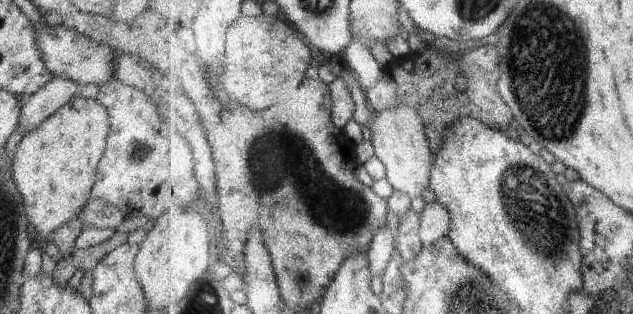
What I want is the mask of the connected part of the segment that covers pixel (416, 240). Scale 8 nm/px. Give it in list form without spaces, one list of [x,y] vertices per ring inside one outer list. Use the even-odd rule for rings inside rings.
[[[410,209],[400,217],[400,227],[397,233],[397,247],[405,259],[404,263],[412,263],[421,255],[425,245],[421,231],[421,215],[418,211]]]

